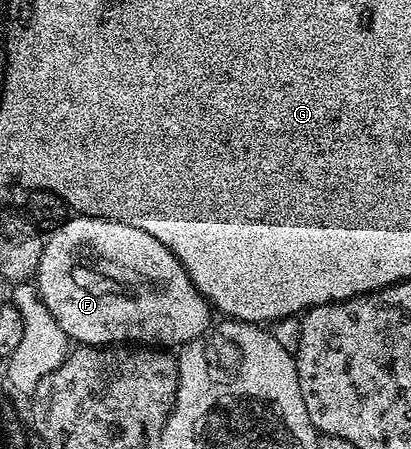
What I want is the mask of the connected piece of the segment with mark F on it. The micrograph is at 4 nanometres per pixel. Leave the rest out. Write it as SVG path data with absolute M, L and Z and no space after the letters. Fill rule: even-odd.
M78 213L64 219L52 231L55 232L51 236L48 234L43 244L39 269L35 272L33 282L39 288L39 295L43 298L43 303L49 309L49 313L53 313L57 325L61 325L61 329L67 334L68 340L85 347L146 345L156 349L181 349L189 341L203 339L206 336L207 326L211 323L211 315L213 316L213 308L208 303L207 298L197 289L197 285L193 283L187 270L183 268L179 258L165 245L161 245L161 241L157 241L157 237L145 233L145 229L133 229L133 225L125 225L112 219L98 219Z

